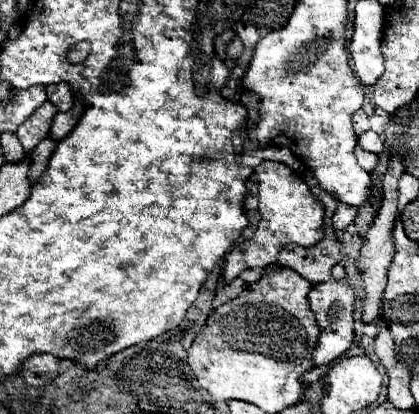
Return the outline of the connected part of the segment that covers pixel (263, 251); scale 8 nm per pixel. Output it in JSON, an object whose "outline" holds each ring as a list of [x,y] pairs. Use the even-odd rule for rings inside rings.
{"outline":[[[265,160],[257,166],[255,174],[257,174],[261,222],[251,240],[247,240],[245,244],[237,246],[235,250],[231,250],[227,254],[225,270],[223,270],[225,282],[237,278],[243,270],[263,268],[263,266],[273,264],[277,260],[281,248],[287,244],[299,244],[303,248],[309,248],[309,246],[315,246],[317,242],[321,242],[321,238],[325,234],[325,230],[323,230],[325,208],[321,202],[317,202],[317,198],[311,194],[309,186],[307,186],[307,182],[297,172],[293,172],[283,162]]]}

